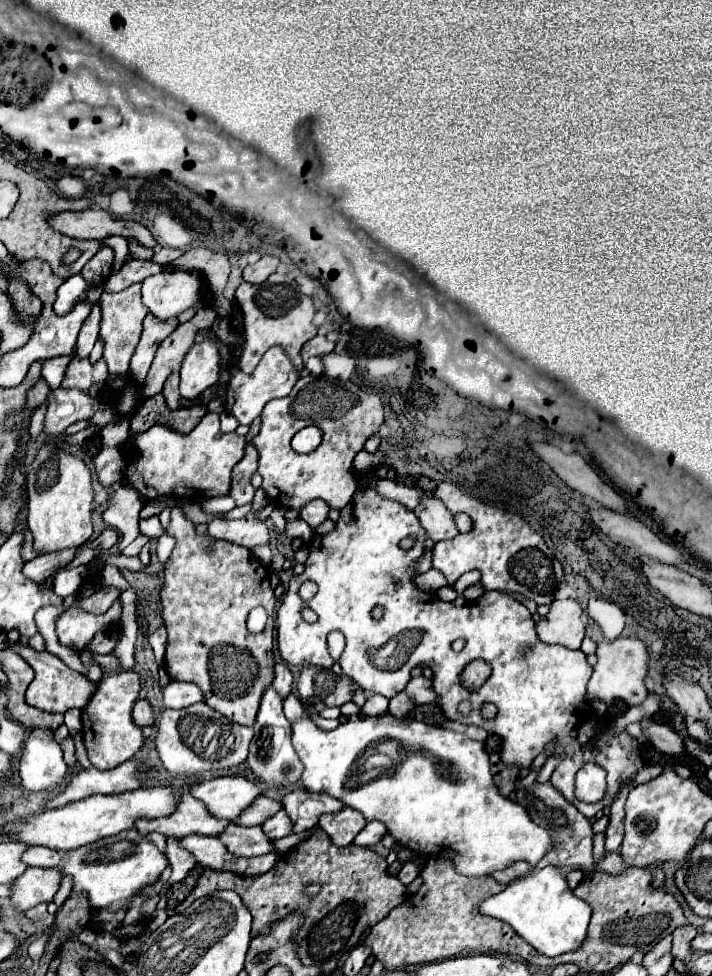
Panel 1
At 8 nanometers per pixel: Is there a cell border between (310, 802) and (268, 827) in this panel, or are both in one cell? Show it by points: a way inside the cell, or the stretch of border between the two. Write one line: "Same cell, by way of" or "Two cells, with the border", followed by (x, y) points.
Two cells, with the border (283, 808), (284, 811), (286, 811), (286, 813), (288, 814), (288, 817), (290, 817), (290, 819), (292, 820), (293, 833)

